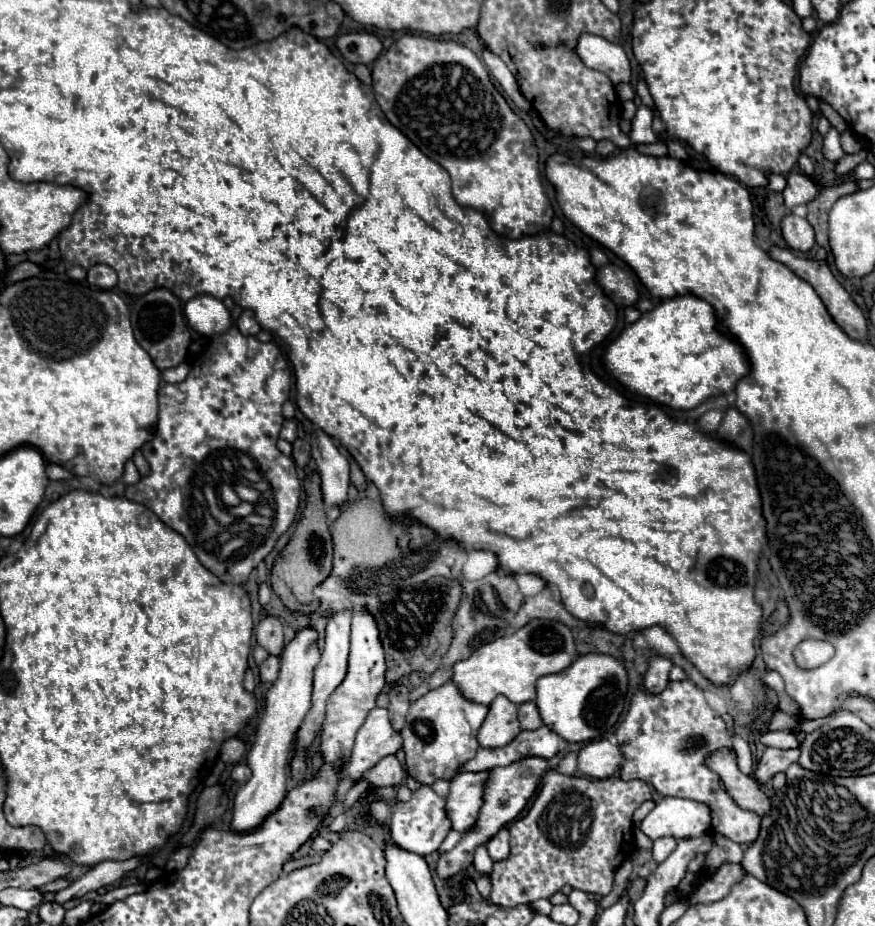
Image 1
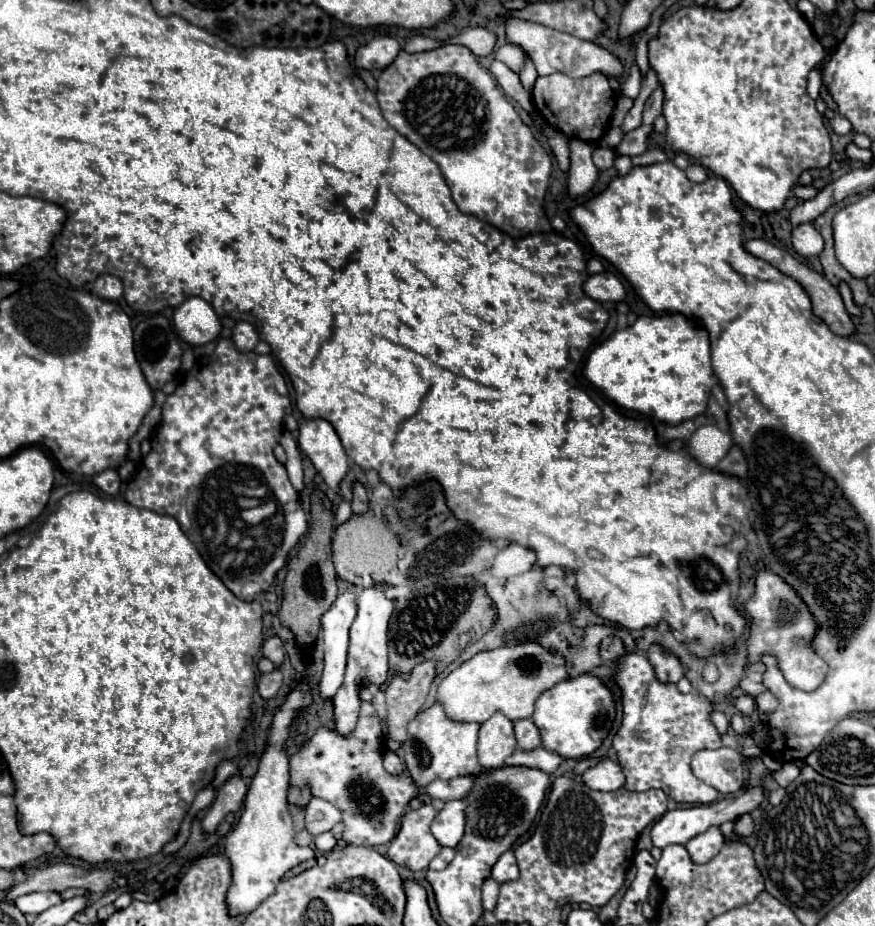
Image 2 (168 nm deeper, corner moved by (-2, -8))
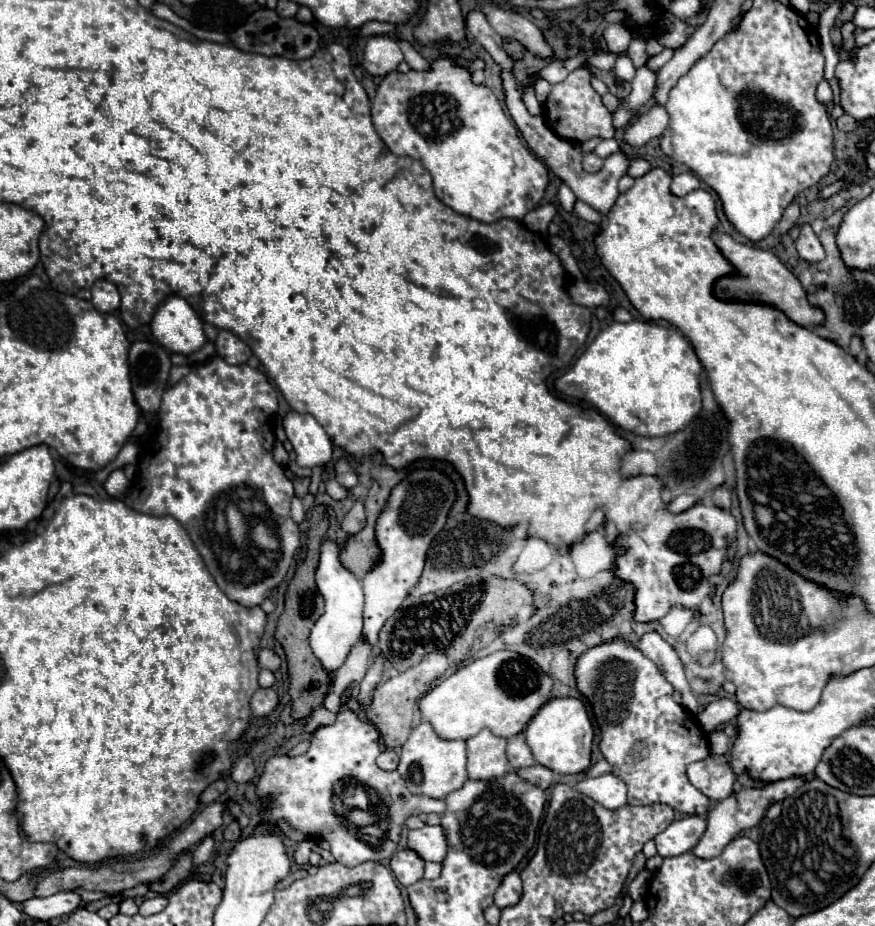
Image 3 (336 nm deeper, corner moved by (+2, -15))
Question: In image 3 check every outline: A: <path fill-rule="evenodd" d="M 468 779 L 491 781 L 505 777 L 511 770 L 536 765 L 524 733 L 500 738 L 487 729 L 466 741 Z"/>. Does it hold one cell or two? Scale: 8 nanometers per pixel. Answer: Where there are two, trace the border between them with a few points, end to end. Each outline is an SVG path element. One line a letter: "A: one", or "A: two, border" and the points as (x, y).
A: two, border (507, 739), (505, 751), (510, 770)

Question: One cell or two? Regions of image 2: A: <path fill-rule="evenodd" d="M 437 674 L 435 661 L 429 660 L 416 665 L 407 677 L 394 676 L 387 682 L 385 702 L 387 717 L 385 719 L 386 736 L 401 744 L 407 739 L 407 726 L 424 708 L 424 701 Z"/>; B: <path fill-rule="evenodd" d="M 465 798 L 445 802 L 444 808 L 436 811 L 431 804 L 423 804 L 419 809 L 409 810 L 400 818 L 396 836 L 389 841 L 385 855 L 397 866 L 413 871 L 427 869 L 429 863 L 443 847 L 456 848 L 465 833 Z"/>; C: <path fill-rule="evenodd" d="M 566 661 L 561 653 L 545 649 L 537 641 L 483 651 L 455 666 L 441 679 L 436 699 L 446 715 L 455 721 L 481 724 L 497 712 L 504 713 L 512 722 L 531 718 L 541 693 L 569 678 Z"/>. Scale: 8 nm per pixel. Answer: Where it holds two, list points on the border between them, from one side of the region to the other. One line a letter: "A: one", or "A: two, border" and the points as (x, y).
A: one
B: two, border (437, 812), (431, 821), (430, 829), (432, 835), (443, 846)
C: one

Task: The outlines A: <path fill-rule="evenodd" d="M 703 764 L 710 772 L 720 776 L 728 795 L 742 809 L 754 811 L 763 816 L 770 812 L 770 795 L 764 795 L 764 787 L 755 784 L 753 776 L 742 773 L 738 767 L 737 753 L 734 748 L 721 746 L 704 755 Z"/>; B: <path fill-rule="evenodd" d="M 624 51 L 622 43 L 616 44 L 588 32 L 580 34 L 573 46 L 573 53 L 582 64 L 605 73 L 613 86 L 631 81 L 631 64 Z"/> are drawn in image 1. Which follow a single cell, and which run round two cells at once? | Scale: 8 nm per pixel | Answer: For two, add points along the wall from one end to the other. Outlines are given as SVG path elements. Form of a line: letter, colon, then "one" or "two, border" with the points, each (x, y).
A: one
B: one

